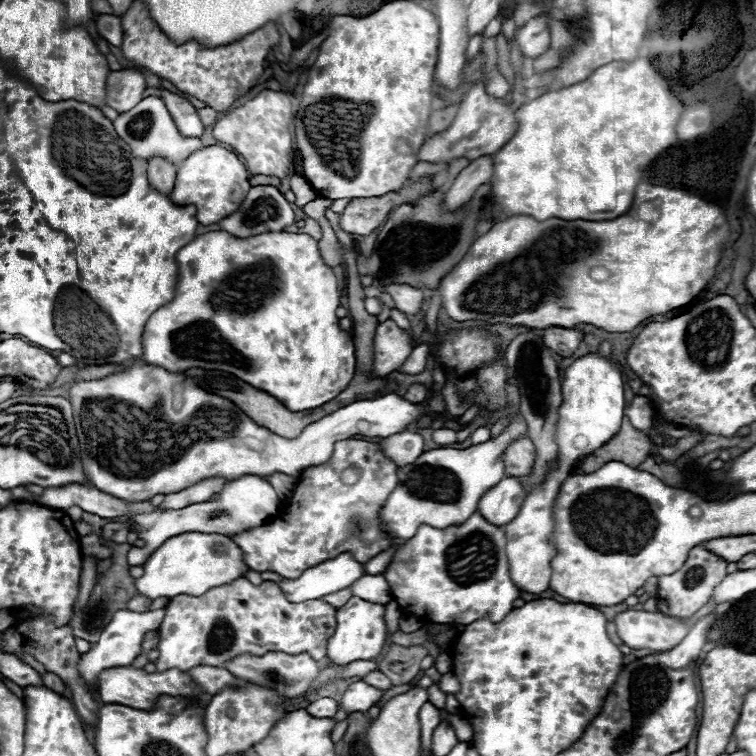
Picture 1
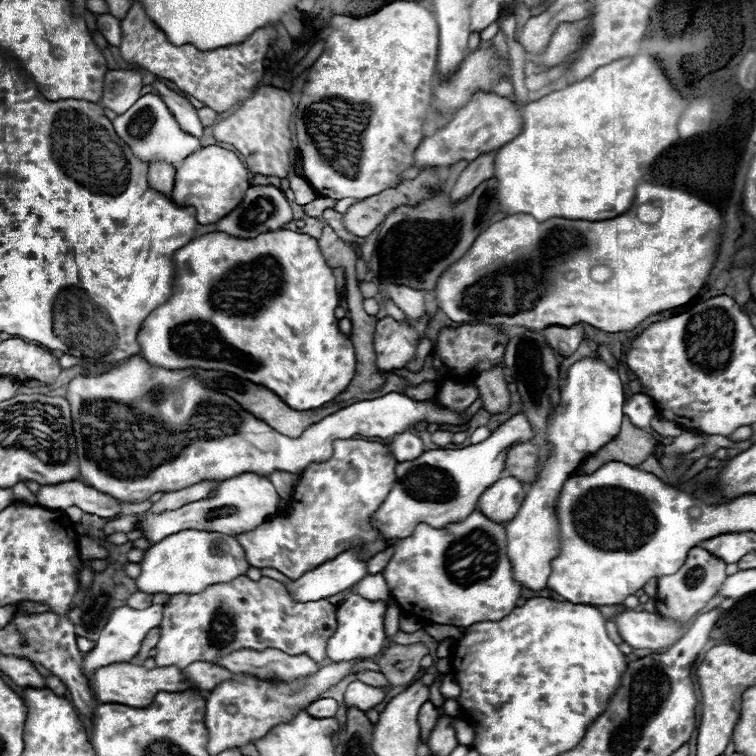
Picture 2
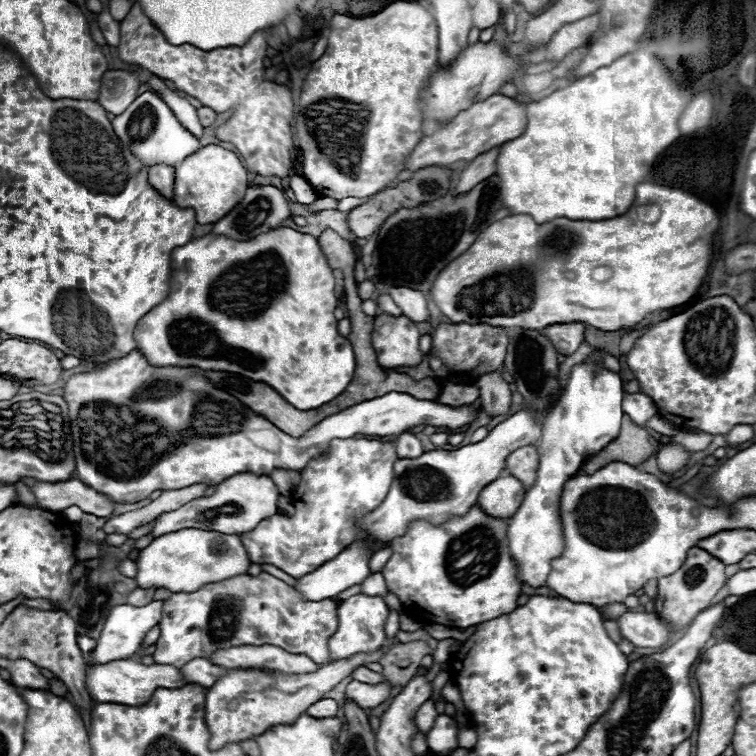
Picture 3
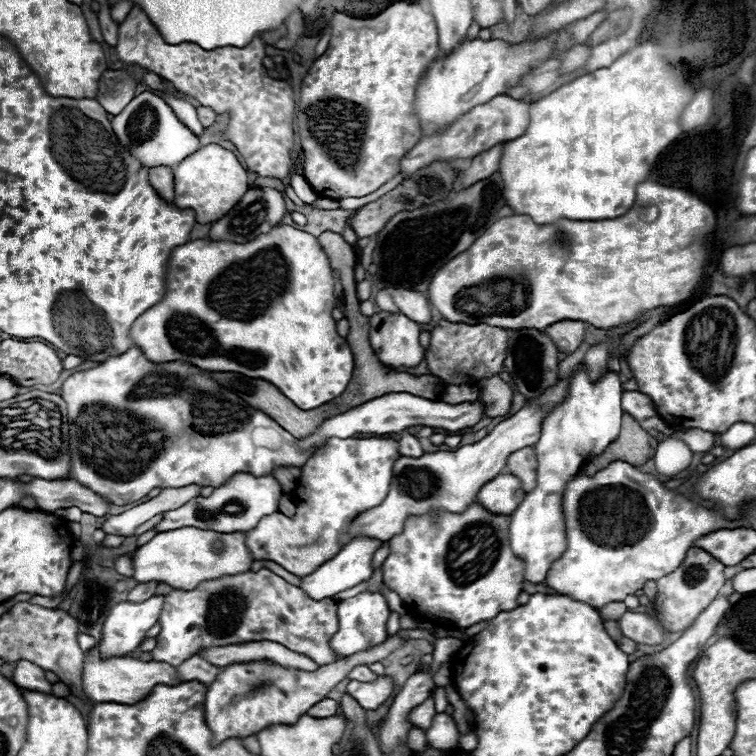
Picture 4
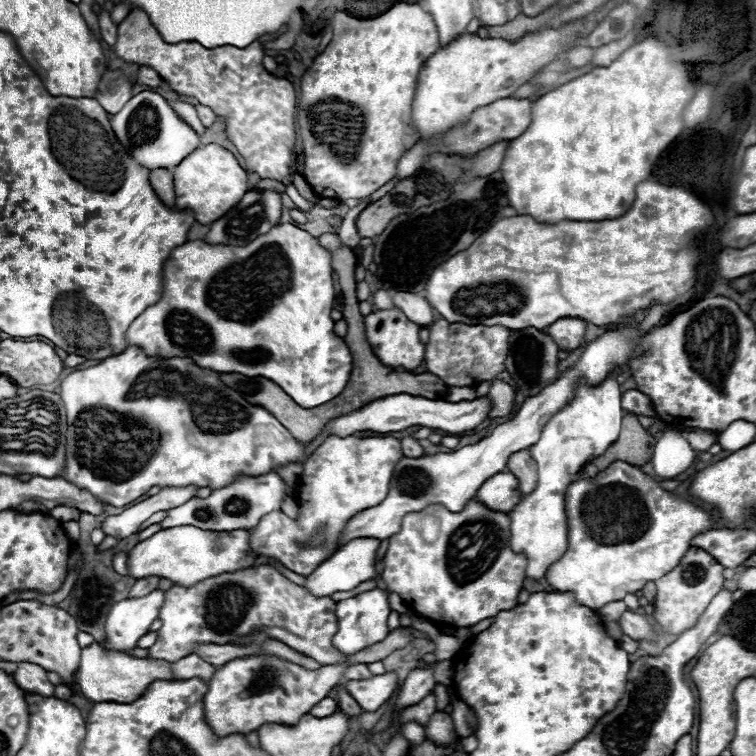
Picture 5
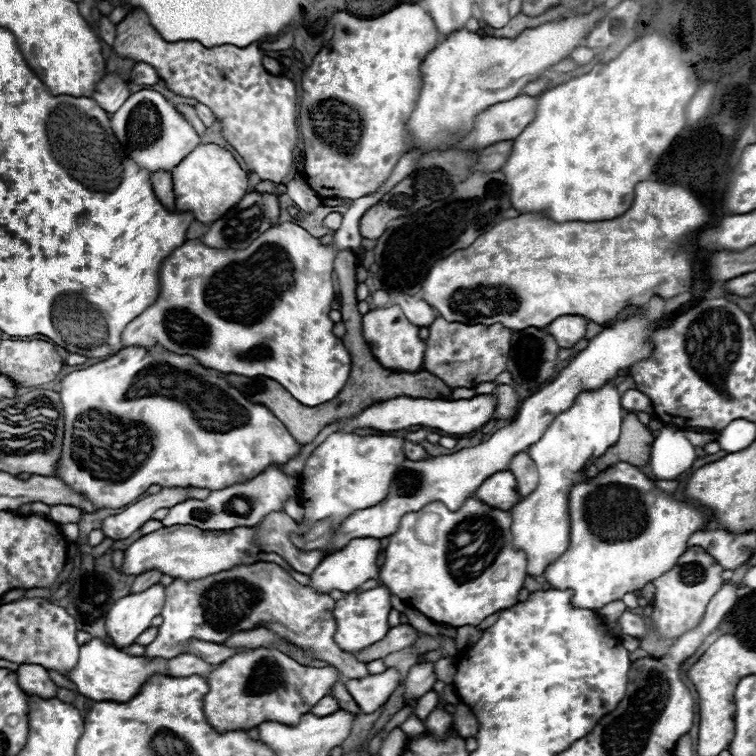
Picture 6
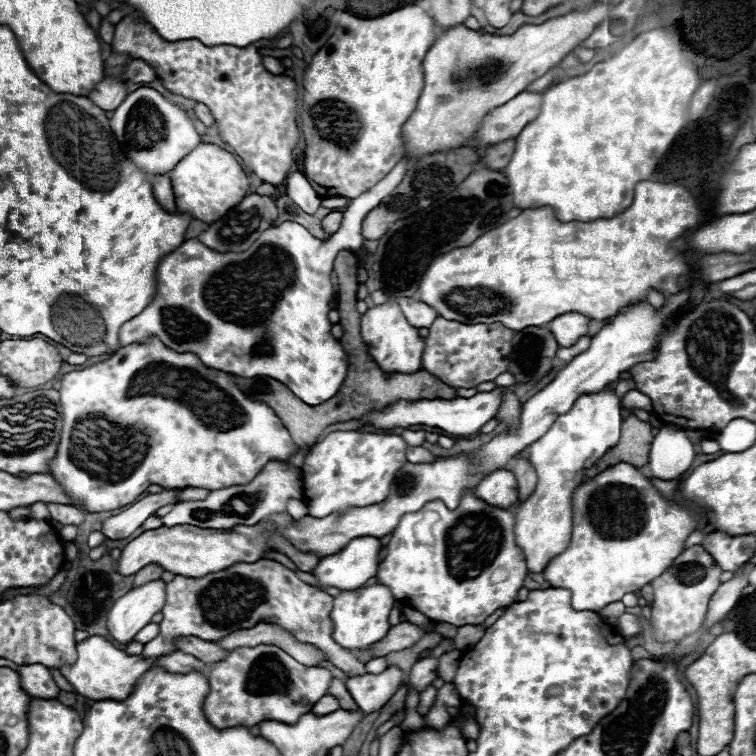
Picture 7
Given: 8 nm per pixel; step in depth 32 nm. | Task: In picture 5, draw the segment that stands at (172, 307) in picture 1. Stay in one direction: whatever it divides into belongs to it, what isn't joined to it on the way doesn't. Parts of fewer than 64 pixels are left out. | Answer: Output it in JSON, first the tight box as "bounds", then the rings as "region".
{"bounds":[126,224,352,408],"region":[[[278,224],[272,230],[268,230],[266,234],[258,236],[256,240],[252,240],[248,246],[238,248],[238,246],[210,246],[204,244],[202,240],[188,240],[182,246],[174,248],[172,254],[168,256],[168,260],[164,262],[164,270],[162,270],[162,298],[146,308],[126,330],[126,342],[132,346],[140,346],[148,352],[148,356],[160,354],[160,356],[188,356],[192,360],[196,360],[196,364],[200,364],[202,368],[210,368],[216,372],[236,372],[236,374],[244,374],[248,378],[254,376],[264,376],[276,384],[280,384],[280,388],[284,388],[284,392],[288,392],[288,396],[292,396],[296,400],[296,404],[300,404],[302,408],[316,408],[332,398],[336,398],[352,372],[352,354],[348,350],[348,346],[344,344],[342,338],[338,338],[334,334],[334,320],[330,318],[332,306],[334,306],[334,280],[332,280],[332,254],[318,244],[318,238],[310,236],[306,230],[294,226],[294,224]]]}

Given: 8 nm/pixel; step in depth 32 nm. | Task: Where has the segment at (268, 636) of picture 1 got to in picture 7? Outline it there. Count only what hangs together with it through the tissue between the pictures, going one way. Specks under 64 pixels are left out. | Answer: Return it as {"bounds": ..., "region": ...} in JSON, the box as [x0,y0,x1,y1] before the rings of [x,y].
{"bounds":[142,560,366,676],"region":[[[258,560],[252,564],[238,562],[226,570],[206,574],[202,578],[184,578],[174,576],[172,582],[166,584],[166,604],[162,608],[160,634],[144,644],[142,658],[158,658],[164,652],[174,652],[172,640],[176,636],[196,636],[202,640],[218,640],[220,636],[228,636],[228,632],[244,630],[256,626],[260,620],[272,620],[282,628],[288,628],[300,642],[308,642],[320,648],[330,656],[332,664],[352,676],[366,674],[366,668],[352,656],[352,652],[344,652],[332,640],[332,596],[302,582],[294,570],[282,566],[276,560]]]}

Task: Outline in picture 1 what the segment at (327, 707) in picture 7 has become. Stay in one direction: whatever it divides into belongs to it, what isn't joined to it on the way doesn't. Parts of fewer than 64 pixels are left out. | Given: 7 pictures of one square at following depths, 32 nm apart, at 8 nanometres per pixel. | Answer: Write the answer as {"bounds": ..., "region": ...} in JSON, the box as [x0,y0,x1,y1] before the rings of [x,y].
{"bounds":[306,698,338,718],"region":[[[318,698],[306,706],[306,712],[316,718],[334,718],[338,710],[338,702],[332,698]]]}

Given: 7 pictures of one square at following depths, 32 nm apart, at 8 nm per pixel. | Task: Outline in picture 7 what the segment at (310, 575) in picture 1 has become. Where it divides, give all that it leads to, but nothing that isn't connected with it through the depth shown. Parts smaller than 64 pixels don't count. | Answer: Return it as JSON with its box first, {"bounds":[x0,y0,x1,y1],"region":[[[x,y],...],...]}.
{"bounds":[314,536,382,590],"region":[[[358,536],[338,554],[322,558],[314,570],[314,576],[322,586],[334,586],[340,590],[360,588],[376,576],[380,548],[382,544],[378,538]]]}

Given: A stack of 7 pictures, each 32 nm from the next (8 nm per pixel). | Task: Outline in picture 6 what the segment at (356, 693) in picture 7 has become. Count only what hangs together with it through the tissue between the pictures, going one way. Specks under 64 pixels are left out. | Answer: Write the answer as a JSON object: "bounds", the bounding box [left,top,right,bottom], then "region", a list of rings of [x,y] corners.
{"bounds":[346,668,402,714],"region":[[[388,668],[382,674],[368,674],[364,678],[352,678],[346,682],[348,692],[360,706],[360,712],[370,714],[378,710],[386,700],[392,696],[392,692],[400,686],[402,676],[396,668]]]}

